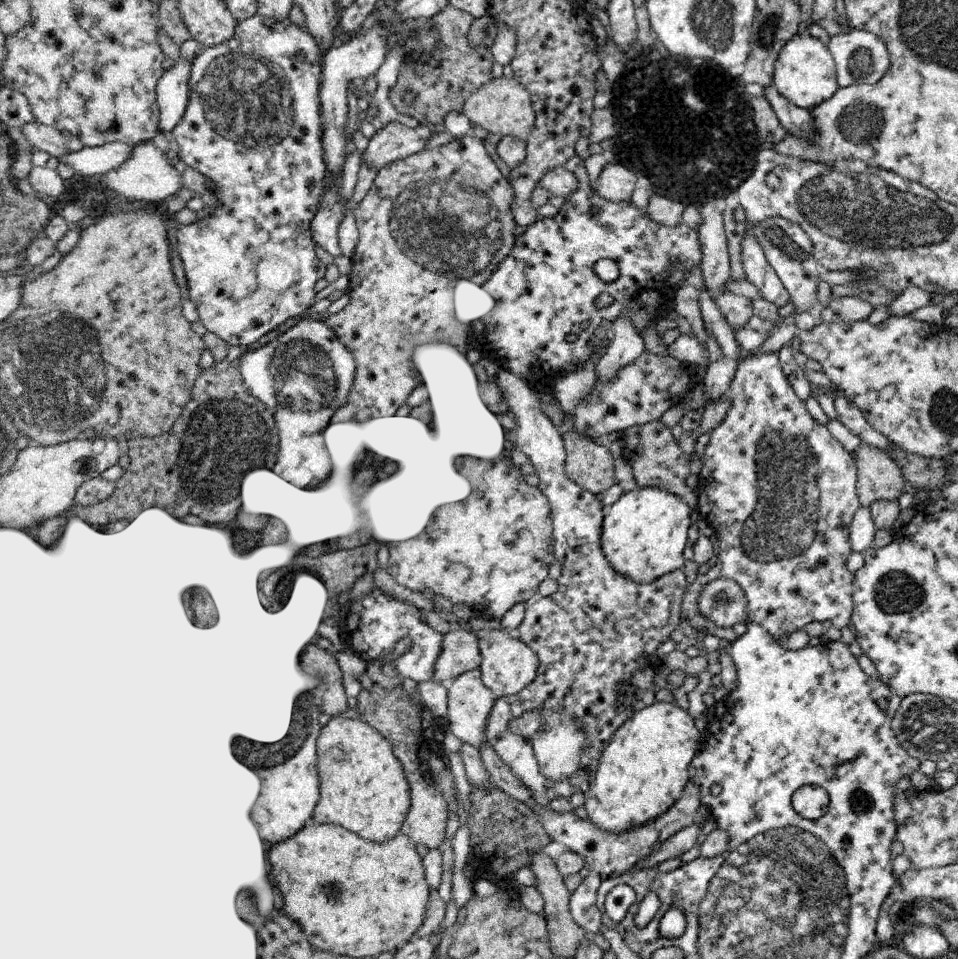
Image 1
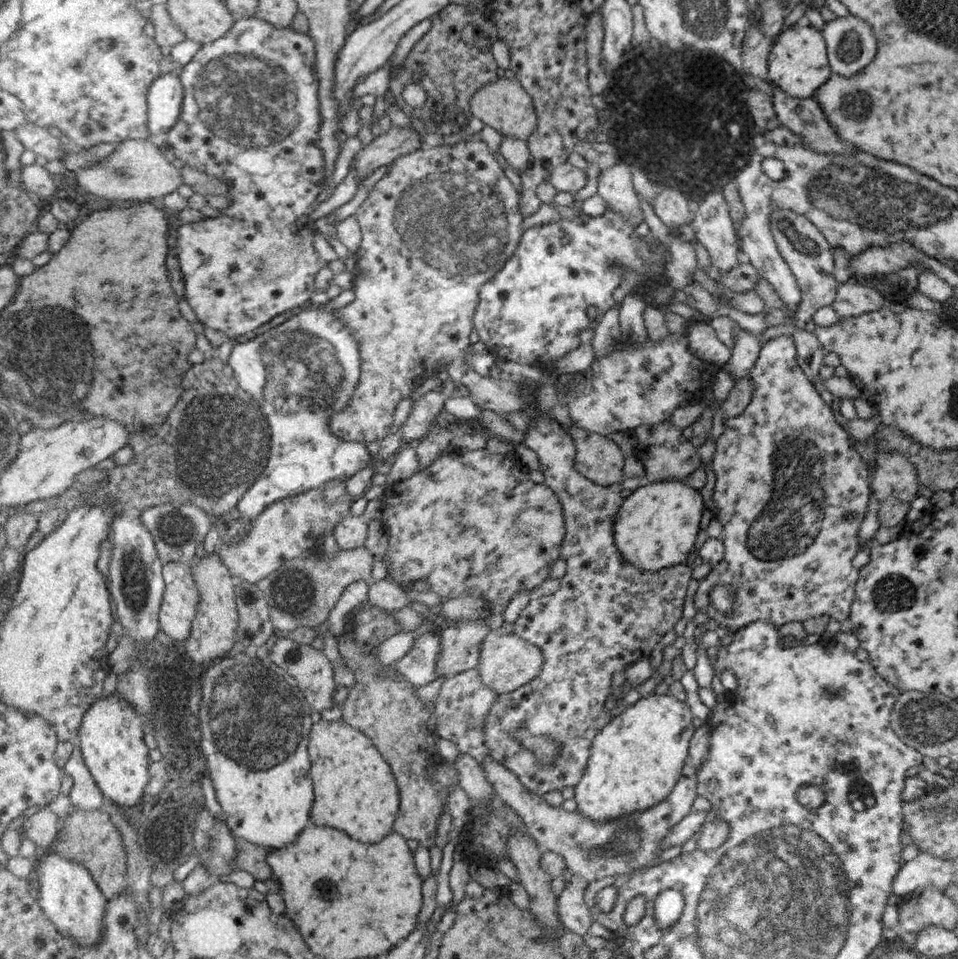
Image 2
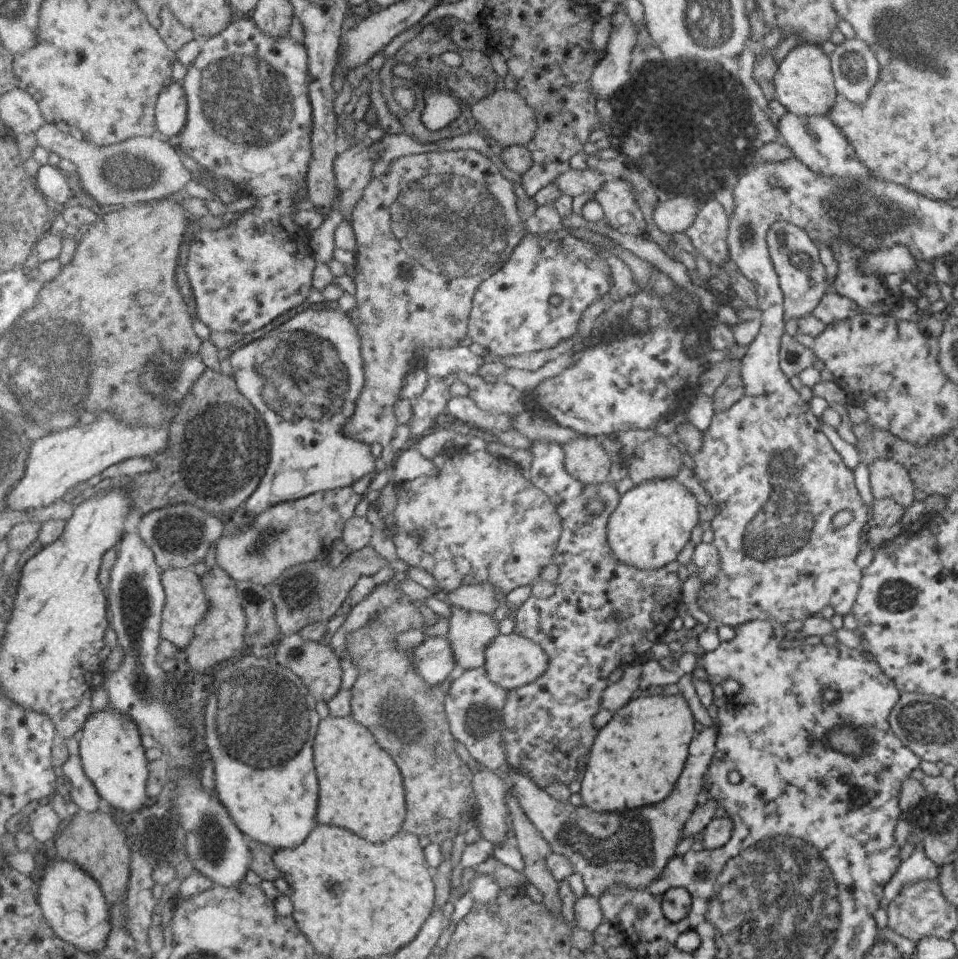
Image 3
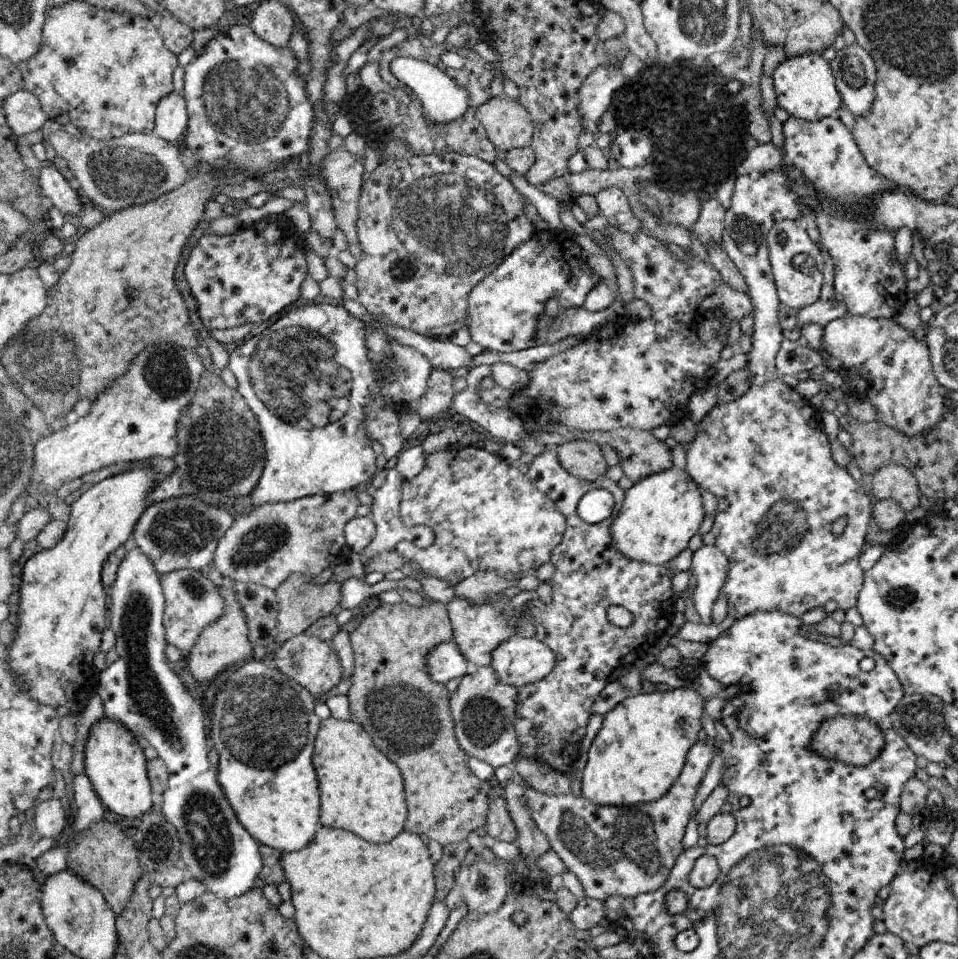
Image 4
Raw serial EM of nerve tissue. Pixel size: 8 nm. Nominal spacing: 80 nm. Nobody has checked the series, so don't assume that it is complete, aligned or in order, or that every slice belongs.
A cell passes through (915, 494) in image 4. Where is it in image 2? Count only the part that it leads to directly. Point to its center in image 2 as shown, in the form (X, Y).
(893, 475)

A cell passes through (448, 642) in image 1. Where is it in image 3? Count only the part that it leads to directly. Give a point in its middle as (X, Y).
(470, 633)

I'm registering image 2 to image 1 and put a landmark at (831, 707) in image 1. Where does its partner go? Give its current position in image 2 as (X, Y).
(830, 705)

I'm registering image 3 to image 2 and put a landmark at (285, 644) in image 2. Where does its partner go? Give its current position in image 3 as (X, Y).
(291, 642)

